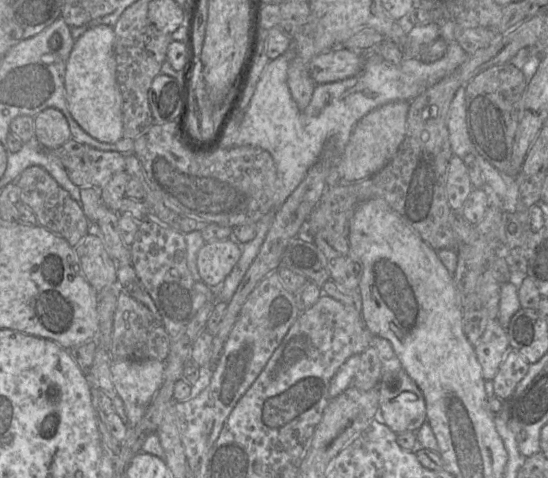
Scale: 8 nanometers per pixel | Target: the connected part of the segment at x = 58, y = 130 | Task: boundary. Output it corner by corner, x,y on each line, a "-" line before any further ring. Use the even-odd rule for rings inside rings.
47,108
35,117
36,139
44,149
62,146
71,138
67,119
56,108

